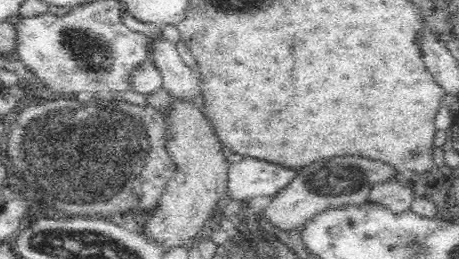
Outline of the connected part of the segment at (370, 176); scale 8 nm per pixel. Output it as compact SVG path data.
M349 157L319 160L299 170L286 188L272 197L262 213L273 226L288 230L302 228L309 220L315 219L328 209L342 208L346 205L358 205L367 202L371 188L378 183L396 181L396 170L393 165L369 158Z

